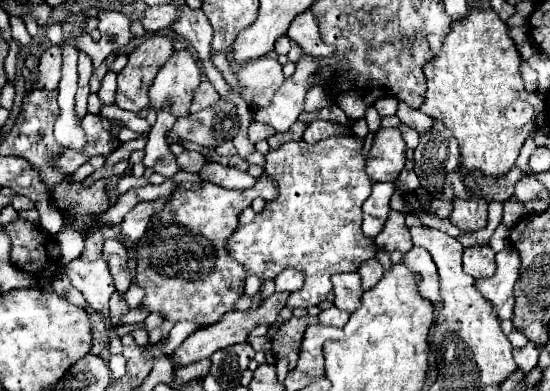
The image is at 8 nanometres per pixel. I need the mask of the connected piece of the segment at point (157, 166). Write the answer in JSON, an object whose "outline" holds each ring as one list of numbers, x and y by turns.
{"outline":[[164,104,164,108,160,108,158,118,154,128,148,134,148,142,146,142,146,156,144,156,144,166,146,168,154,168,156,172,160,172,162,176,174,176,178,172,178,166,174,162,174,154,168,148,168,140,166,140,166,132,168,128,172,128,172,124,176,122,176,116,172,114,172,106]]}

